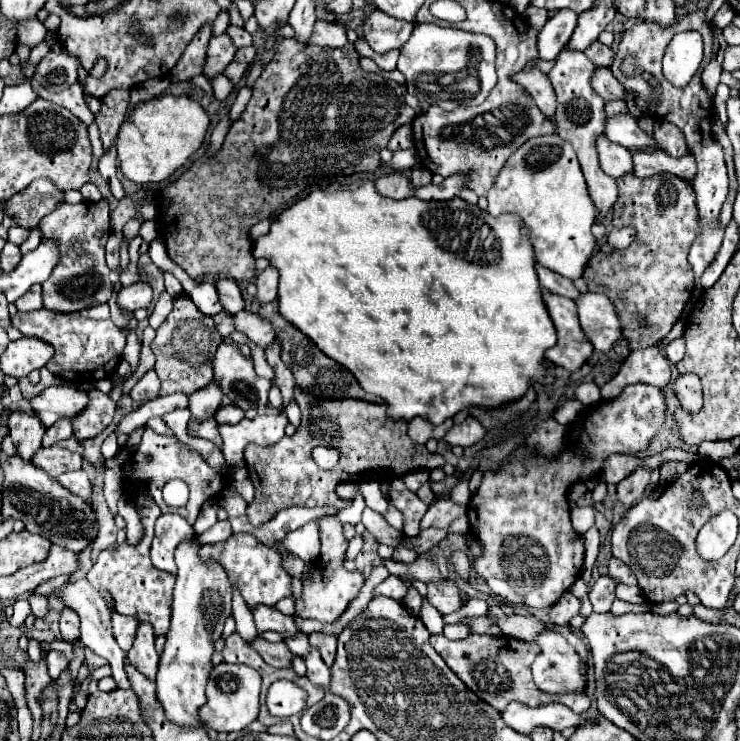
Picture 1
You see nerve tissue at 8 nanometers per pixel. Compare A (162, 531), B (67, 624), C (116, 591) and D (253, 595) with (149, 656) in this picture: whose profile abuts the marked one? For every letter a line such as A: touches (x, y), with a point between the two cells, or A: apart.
A: apart
B: apart
C: touches (150, 625)
D: apart

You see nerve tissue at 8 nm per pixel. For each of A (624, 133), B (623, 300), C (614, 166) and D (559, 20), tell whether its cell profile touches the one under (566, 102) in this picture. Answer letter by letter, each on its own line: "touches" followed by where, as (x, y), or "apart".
A: touches (604, 124)
B: touches (618, 192)
C: touches (598, 158)
D: touches (560, 52)

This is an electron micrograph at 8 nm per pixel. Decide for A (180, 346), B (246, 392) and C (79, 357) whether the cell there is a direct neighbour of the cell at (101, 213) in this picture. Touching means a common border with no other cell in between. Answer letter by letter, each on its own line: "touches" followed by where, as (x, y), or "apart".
A: apart
B: apart
C: touches (74, 310)

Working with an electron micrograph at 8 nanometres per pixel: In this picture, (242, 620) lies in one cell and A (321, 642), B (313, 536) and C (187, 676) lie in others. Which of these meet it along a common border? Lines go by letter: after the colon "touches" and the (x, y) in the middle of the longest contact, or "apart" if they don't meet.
A: apart
B: apart
C: touches (231, 600)

